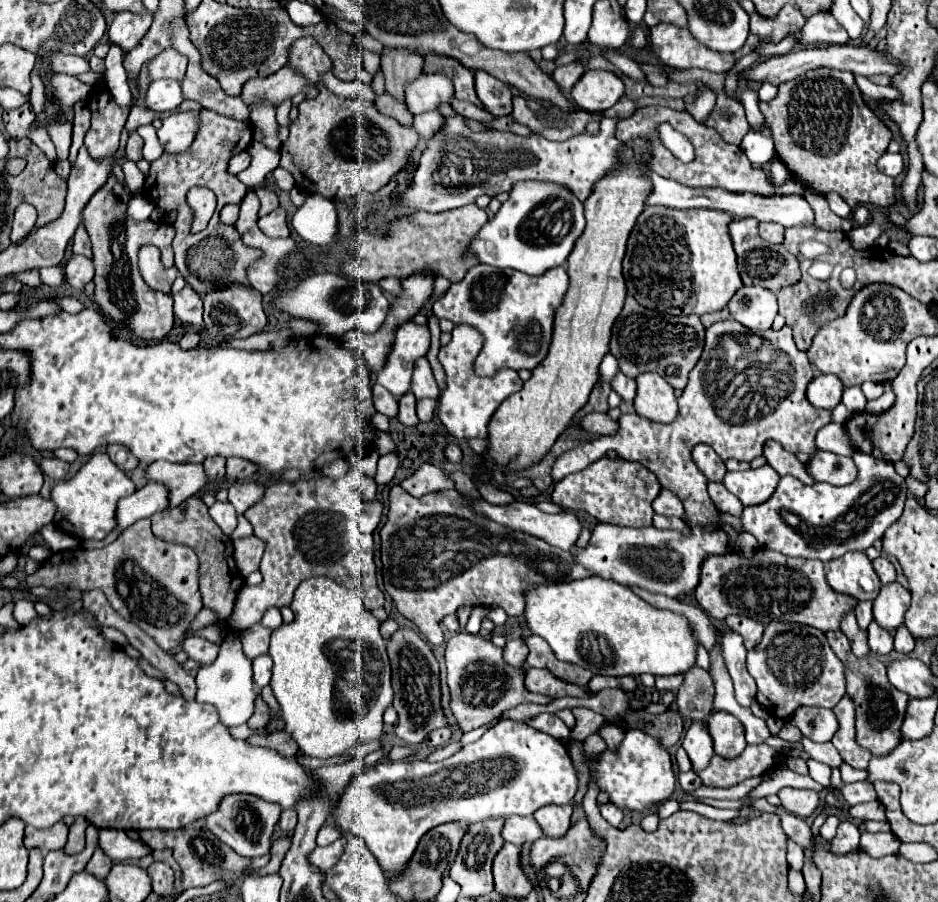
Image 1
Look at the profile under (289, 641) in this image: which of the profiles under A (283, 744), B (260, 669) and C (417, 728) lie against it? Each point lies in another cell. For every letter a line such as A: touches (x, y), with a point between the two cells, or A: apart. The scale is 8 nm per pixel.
A: touches (293, 740)
B: touches (272, 667)
C: touches (390, 672)

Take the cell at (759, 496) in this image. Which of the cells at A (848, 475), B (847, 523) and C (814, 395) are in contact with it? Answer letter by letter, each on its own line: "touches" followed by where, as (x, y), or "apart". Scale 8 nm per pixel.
A: apart
B: touches (768, 499)
C: apart

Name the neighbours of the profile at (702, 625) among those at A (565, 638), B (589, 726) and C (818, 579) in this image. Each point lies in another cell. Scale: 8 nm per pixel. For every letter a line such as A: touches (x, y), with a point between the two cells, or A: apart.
A: touches (668, 609)
B: apart
C: touches (704, 611)

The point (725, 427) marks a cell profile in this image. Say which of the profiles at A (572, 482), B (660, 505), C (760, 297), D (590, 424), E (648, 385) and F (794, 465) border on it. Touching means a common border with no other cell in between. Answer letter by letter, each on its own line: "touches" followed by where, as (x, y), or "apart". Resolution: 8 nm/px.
A: touches (647, 469)
B: touches (677, 497)
C: touches (747, 327)
D: touches (612, 435)
E: touches (658, 421)
F: touches (779, 443)

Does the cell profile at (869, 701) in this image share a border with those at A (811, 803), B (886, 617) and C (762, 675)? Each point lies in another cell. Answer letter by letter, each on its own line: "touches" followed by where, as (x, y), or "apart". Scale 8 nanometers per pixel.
A: apart
B: apart
C: touches (839, 661)

